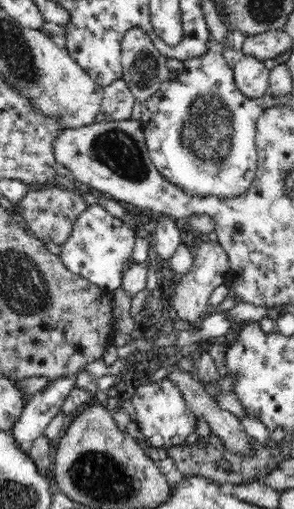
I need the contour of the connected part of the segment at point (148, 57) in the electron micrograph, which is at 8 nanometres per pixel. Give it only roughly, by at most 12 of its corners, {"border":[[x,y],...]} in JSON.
{"border":[[143,29],[121,40],[122,78],[137,102],[172,74]]}

